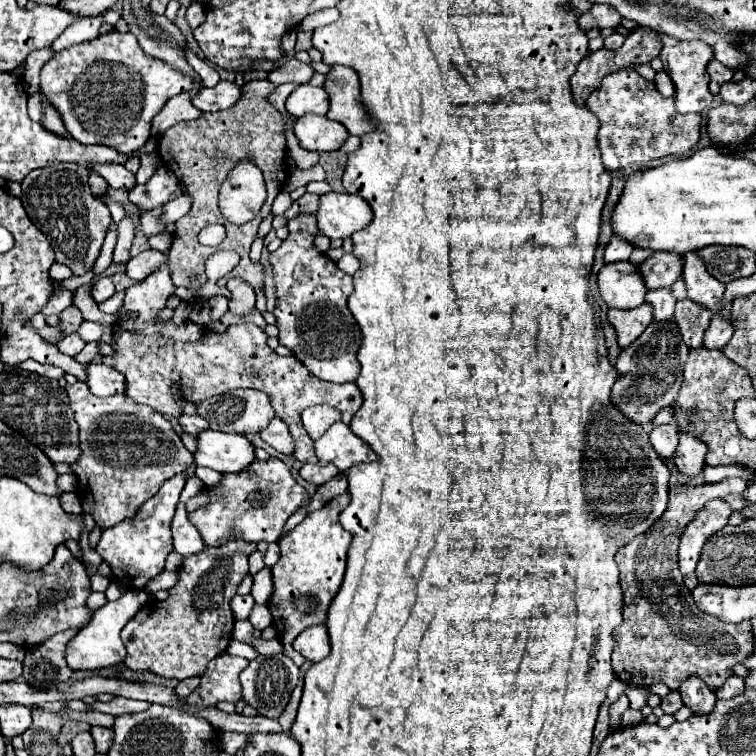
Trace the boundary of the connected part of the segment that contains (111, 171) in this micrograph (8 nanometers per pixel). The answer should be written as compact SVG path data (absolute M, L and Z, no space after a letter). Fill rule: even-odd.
M108 163L108 165L94 167L94 171L96 171L98 175L102 175L102 177L110 183L110 187L114 187L114 189L126 189L126 191L130 191L130 189L136 187L136 177L134 177L134 173L126 171L124 165Z

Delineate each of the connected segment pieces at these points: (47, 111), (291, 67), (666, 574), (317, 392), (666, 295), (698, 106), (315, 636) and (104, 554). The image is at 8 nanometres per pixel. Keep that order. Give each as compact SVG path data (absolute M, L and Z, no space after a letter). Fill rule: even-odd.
M40 95L40 99L42 99L42 113L44 113L44 117L42 117L42 121L40 121L42 127L44 127L46 131L54 133L54 135L70 137L70 133L66 131L66 127L64 127L64 123L62 123L60 113L50 105L50 101L48 101L44 95Z
M288 59L286 63L282 63L278 69L270 71L270 81L274 85L282 85L282 83L296 83L296 85L304 85L312 79L314 69L312 65L306 65L298 59Z
M738 477L716 485L672 487L664 515L644 535L616 553L624 593L624 623L622 633L618 633L618 647L612 653L612 667L620 681L636 687L664 683L668 689L678 689L690 675L696 675L716 691L732 675L732 665L742 663L752 653L750 621L728 625L698 611L678 569L680 537L704 503L728 493L742 495L748 485L748 479ZM668 593L678 595L668 599Z
M168 263L154 271L148 279L140 281L126 289L124 305L116 313L118 321L114 327L114 355L102 357L110 367L116 367L126 377L126 395L136 403L150 405L154 411L170 417L180 417L182 407L172 395L172 387L180 391L180 397L188 403L202 403L212 395L222 395L226 391L248 387L264 391L270 397L270 403L288 427L296 441L294 457L300 463L318 463L314 453L314 441L308 437L300 413L318 403L330 403L342 413L344 423L350 423L354 413L362 405L362 393L356 383L334 385L314 377L294 355L280 357L266 345L266 335L254 323L240 323L228 327L224 333L214 333L206 325L182 323L174 325L172 321L156 321L156 315L166 307L170 295L176 287L172 285ZM130 313L138 313L136 319L130 319Z
M670 289L648 291L646 293L646 303L650 303L652 309L654 309L654 321L670 321L672 319L676 299L672 299Z
M658 35L658 37L662 41L660 59L664 63L666 73L674 81L674 89L676 89L676 95L674 95L676 111L680 111L680 113L702 113L702 111L710 109L710 105L712 105L712 93L708 91L706 65L714 57L712 49L706 47L706 43L678 41L678 39L672 39L668 35Z
M312 625L294 639L294 649L308 661L322 661L330 653L326 625Z
M186 473L174 475L172 479L168 479L162 485L162 489L154 495L154 499L148 499L148 503L144 503L140 507L140 515L136 515L136 519L132 523L122 523L108 531L102 531L102 539L96 547L96 551L112 567L114 579L124 583L128 589L142 589L150 579L154 579L158 573L162 573L164 559L172 551L170 523L172 523L180 493L186 485L186 479L188 479Z

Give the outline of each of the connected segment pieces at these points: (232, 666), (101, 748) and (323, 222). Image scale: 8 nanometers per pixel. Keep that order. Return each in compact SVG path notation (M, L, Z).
M228 653L212 659L202 675L200 687L186 697L186 703L196 707L214 707L218 701L240 701L238 675L248 665L242 657L230 657Z
M92 727L90 729L90 735L94 737L96 741L96 751L98 753L106 753L112 745L112 739L114 739L114 731L112 729L106 729L106 727Z
M328 193L320 197L316 217L322 235L330 239L346 239L372 221L372 209L362 197L350 193Z

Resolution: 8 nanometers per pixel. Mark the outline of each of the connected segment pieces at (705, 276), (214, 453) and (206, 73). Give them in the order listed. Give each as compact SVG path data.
M692 251L692 255L686 255L684 281L688 287L688 299L706 307L712 315L718 315L722 311L722 295L724 295L726 285L720 283L718 279L714 279L706 271L704 263L700 263L700 259L696 259L694 251Z
M208 429L198 437L198 451L194 455L196 465L210 467L220 473L240 473L246 471L254 459L254 445L244 435Z
M184 47L182 53L184 53L184 57L188 59L190 67L192 67L192 69L198 73L198 77L202 79L202 85L204 85L204 87L214 87L214 85L220 81L218 71L216 71L214 67L210 67L208 63L204 63L190 47Z

